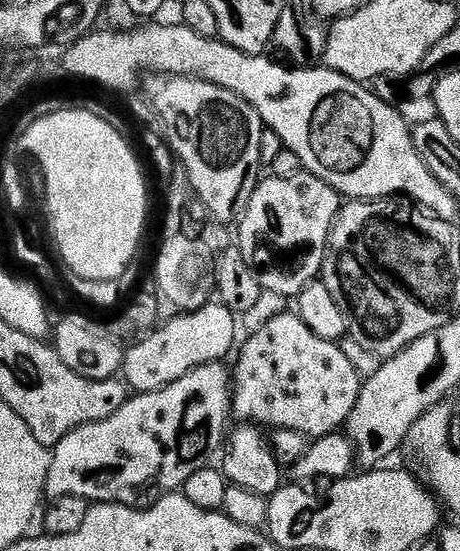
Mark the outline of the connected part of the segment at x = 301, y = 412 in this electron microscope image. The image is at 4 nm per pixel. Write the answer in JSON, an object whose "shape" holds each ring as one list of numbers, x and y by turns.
{"shape":[[296,312,277,313,270,321,265,321,249,338,240,346,239,352,236,354,237,366,231,369,231,390,232,390,232,408,231,413,238,422,252,423,258,427,266,427,270,430,274,429,290,429,291,431,299,431,303,436,310,439,316,439,327,435,328,433,338,432,344,426,345,420,351,415,351,411,355,411,355,403,359,399,359,391,363,384,363,378,355,371,355,367,351,367,351,359,347,359,347,355,343,355,340,344,327,339,319,339,319,335,315,335,315,331,311,331,311,327,307,327,307,323,303,323,303,319,297,316]]}

